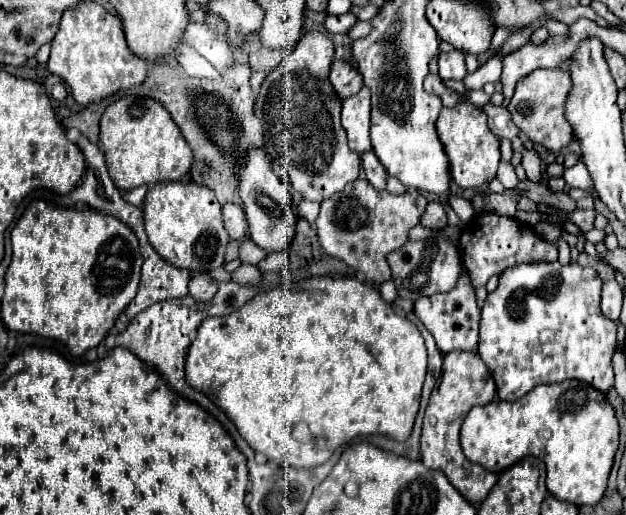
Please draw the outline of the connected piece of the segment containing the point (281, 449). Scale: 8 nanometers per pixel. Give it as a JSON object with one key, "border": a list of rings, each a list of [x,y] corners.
{"border":[[[312,277],[301,282],[282,281],[276,287],[267,289],[267,292],[259,292],[241,310],[231,312],[229,316],[219,316],[219,318],[215,316],[215,318],[203,320],[185,362],[187,384],[203,394],[213,396],[217,400],[217,406],[227,414],[227,418],[235,422],[241,436],[249,442],[249,446],[255,452],[265,454],[269,460],[277,464],[293,466],[293,468],[315,468],[327,462],[339,446],[347,444],[356,436],[383,434],[399,442],[407,440],[419,410],[419,398],[421,398],[425,374],[427,374],[427,350],[417,326],[411,324],[405,316],[397,314],[395,308],[381,298],[379,290],[363,284],[357,278]]]}

